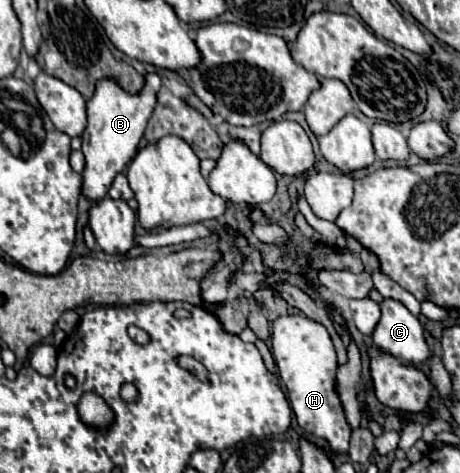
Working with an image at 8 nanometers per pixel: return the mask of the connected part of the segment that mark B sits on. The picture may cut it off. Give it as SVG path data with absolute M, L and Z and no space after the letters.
M145 74L143 78L143 88L135 94L125 92L115 78L101 78L95 86L95 94L87 100L87 128L83 132L83 194L87 194L91 200L103 198L113 178L123 172L129 160L135 156L145 126L153 114L153 108L157 106L161 76Z

